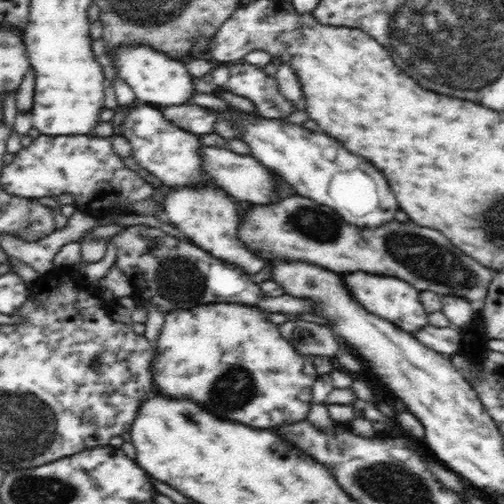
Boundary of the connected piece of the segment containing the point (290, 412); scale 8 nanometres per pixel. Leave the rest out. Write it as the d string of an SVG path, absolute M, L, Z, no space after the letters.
M217 302L168 311L154 345L156 354L151 367L152 391L157 391L153 388L153 380L160 380L160 384L164 384L164 392L192 392L192 396L208 400L216 412L236 416L236 420L256 424L256 428L294 424L306 420L310 412L312 388L306 386L306 358L314 356L298 354L294 346L280 336L278 324L272 324L258 306Z

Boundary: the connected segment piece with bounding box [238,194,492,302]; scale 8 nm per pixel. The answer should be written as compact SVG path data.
M298 194L274 204L252 204L240 220L238 238L256 256L266 260L300 260L332 272L364 270L370 274L400 276L416 290L456 294L468 301L483 302L480 292L484 292L484 280L492 276L492 270L462 254L438 230L396 220L377 227L353 225L332 207Z

